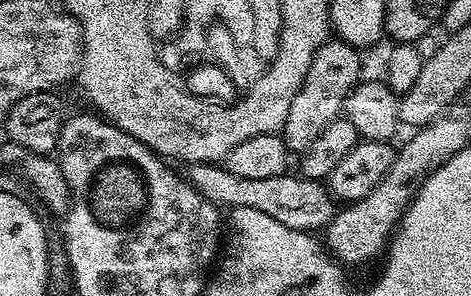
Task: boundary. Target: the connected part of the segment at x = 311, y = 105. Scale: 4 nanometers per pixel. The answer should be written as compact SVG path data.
M327 40L316 48L316 56L312 56L312 64L308 64L308 76L304 76L304 84L300 92L288 107L288 120L280 131L286 140L287 151L301 152L328 128L343 113L346 97L360 80L361 56L357 46L350 46L341 40Z

